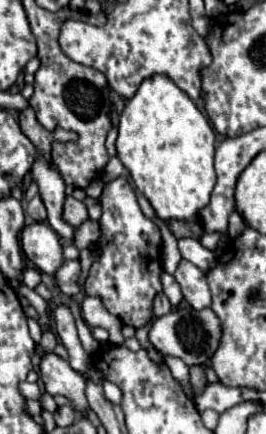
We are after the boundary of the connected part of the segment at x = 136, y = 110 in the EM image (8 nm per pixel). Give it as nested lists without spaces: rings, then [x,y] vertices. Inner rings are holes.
[[[156,74],[142,82],[136,96],[126,102],[120,114],[120,128],[116,140],[116,152],[122,164],[128,168],[136,188],[146,196],[156,216],[168,224],[170,220],[198,222],[200,210],[208,206],[216,174],[214,174],[214,146],[216,136],[208,118],[196,108],[196,104],[182,92],[168,76]]]

